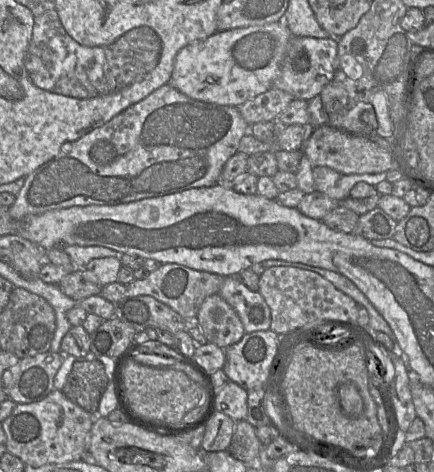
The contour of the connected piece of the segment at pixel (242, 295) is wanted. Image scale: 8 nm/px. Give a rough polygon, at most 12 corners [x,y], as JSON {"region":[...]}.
{"region":[[229,276],[219,294],[246,333],[270,329],[259,291]]}

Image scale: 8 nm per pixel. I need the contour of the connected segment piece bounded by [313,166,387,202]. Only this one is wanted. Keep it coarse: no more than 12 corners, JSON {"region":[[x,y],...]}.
{"region":[[313,167],[316,191],[342,202],[357,183],[375,187],[387,172],[344,175]]}

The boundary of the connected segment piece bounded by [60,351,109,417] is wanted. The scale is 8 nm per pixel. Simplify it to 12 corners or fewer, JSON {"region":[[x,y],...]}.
{"region":[[90,351],[76,358],[60,391],[97,417],[109,385]]}

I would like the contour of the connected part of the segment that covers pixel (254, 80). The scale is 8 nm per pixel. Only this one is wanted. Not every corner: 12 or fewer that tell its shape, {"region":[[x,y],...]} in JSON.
{"region":[[283,21],[217,31],[178,52],[168,84],[239,107],[272,87]]}

